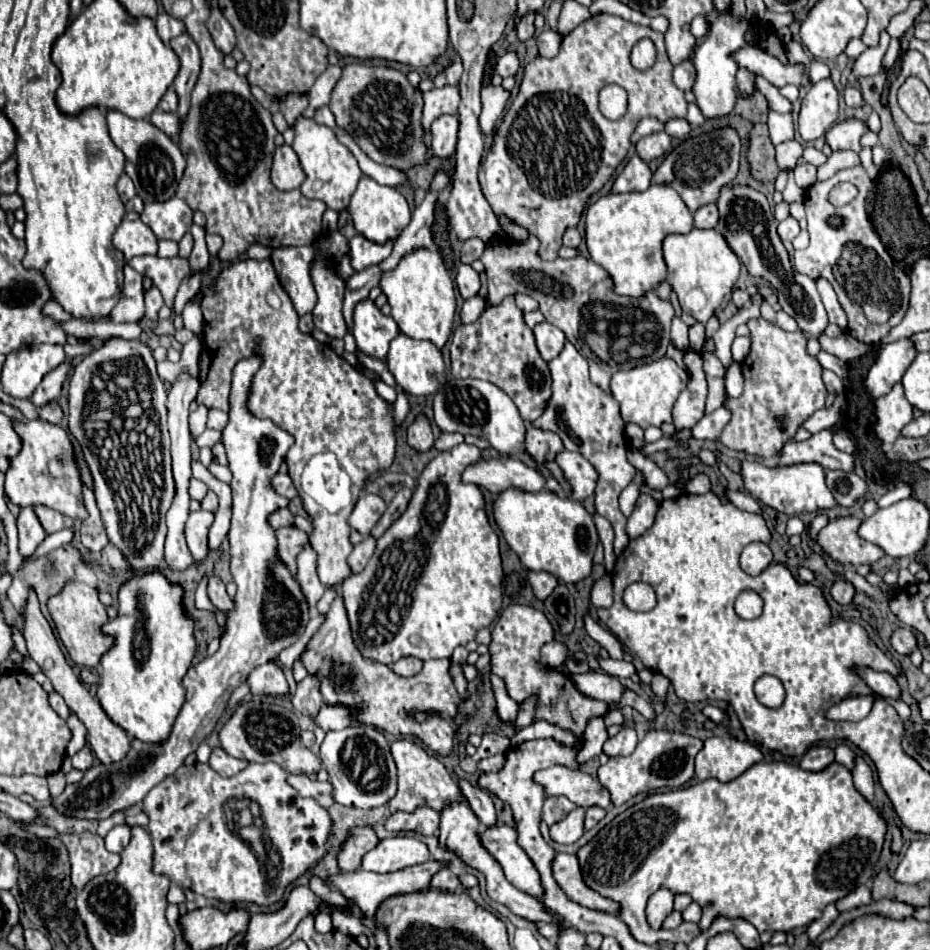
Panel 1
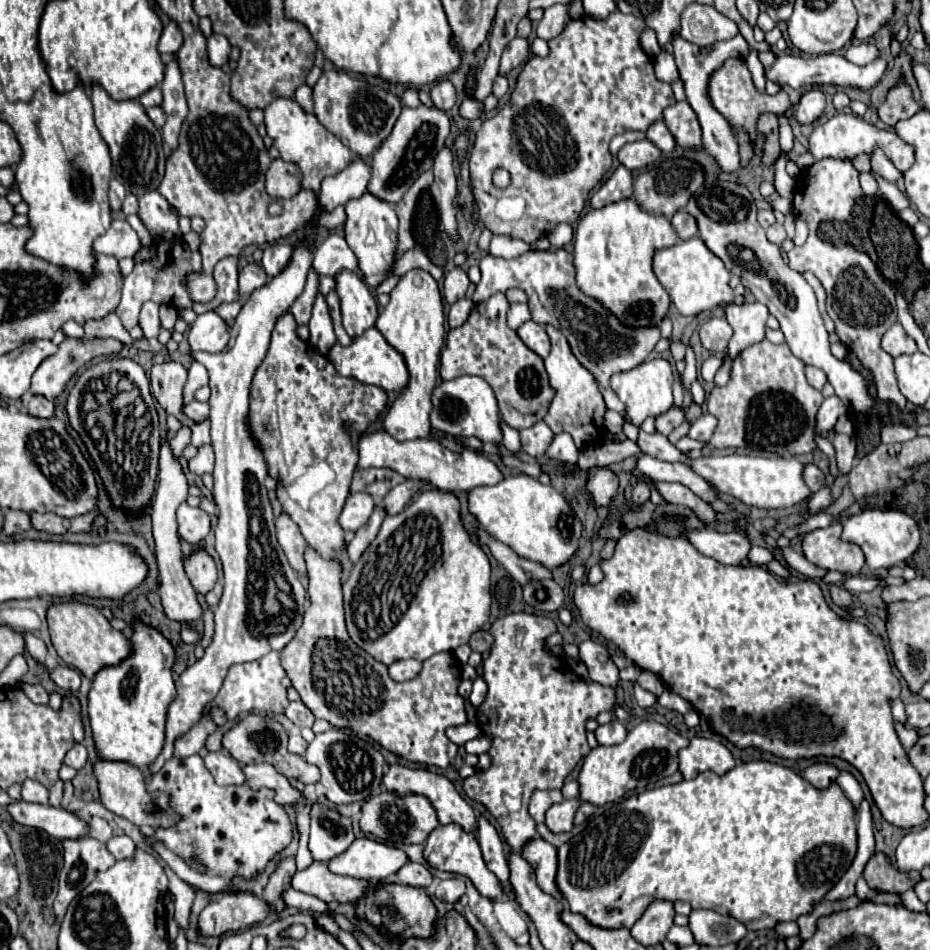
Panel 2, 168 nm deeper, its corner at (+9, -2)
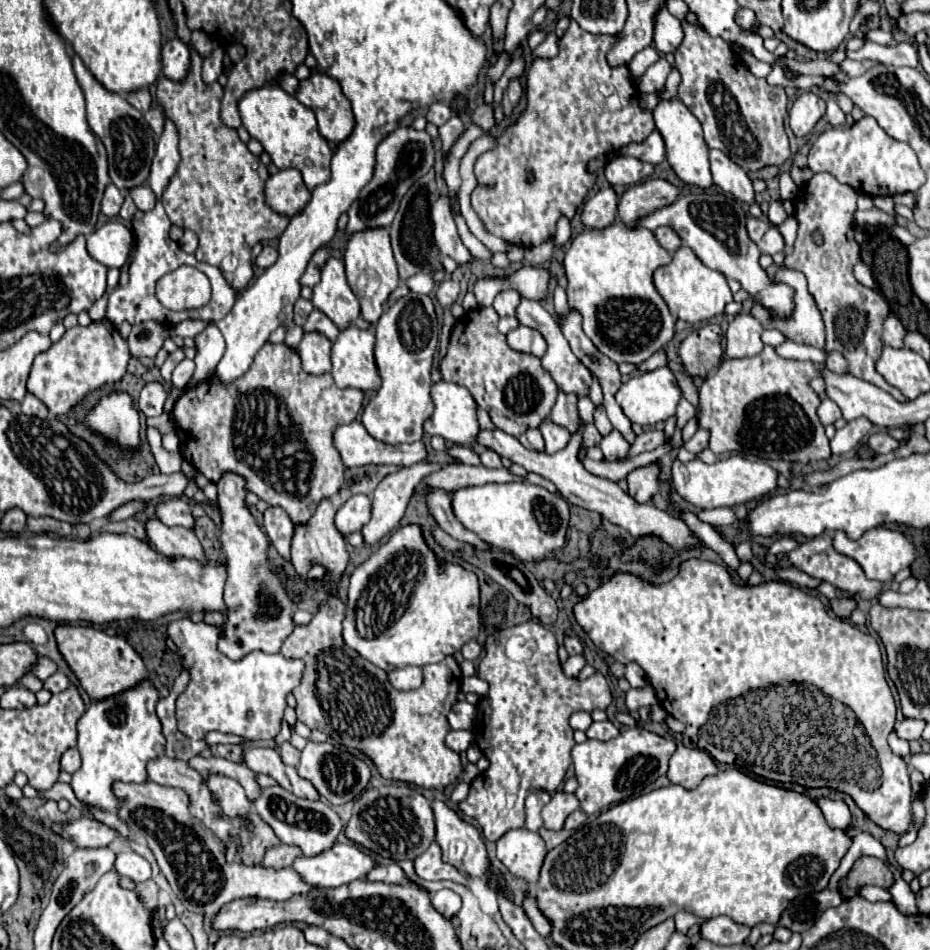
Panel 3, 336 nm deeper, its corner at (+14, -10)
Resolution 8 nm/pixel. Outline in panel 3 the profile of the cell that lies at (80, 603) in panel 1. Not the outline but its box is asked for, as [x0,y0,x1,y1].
[54,625,148,699]

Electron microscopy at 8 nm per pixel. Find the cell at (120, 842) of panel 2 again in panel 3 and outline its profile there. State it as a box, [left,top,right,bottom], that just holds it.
[114,851,152,881]

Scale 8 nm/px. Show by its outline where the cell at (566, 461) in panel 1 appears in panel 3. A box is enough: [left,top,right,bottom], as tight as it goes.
[540,421,570,455]

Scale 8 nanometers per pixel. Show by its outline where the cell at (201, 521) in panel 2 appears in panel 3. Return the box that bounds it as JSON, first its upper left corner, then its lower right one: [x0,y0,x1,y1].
[158,497,194,531]

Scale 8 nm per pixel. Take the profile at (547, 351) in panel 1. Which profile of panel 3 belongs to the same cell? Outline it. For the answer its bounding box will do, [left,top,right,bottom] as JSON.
[508,325,546,357]

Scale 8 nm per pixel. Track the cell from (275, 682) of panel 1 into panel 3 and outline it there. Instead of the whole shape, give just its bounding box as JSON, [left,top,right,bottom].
[168,617,304,741]

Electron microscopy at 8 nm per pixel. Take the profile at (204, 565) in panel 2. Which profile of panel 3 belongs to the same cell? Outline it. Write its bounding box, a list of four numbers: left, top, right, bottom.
[146,521,204,563]

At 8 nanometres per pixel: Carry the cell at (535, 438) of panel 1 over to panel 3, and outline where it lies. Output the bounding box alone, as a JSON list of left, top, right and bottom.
[518,429,544,451]

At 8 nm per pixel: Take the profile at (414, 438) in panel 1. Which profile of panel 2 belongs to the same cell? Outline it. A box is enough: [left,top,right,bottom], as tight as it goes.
[375,269,445,441]

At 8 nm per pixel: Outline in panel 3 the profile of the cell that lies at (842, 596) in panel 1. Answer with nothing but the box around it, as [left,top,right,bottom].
[830,597,856,619]

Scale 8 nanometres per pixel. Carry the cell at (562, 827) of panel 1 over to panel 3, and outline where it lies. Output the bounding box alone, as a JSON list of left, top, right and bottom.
[542,791,580,831]

